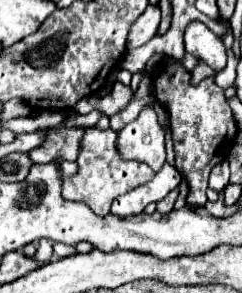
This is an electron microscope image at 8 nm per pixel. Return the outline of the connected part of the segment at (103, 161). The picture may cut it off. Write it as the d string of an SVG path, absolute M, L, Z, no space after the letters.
M96 126L86 130L82 138L82 150L78 156L78 172L72 178L64 180L62 186L62 196L66 200L74 202L84 202L88 204L98 216L106 216L110 212L112 202L130 190L134 190L140 184L146 184L148 180L154 178L154 170L142 162L134 160L122 160L116 152L116 132L114 130L98 130Z

